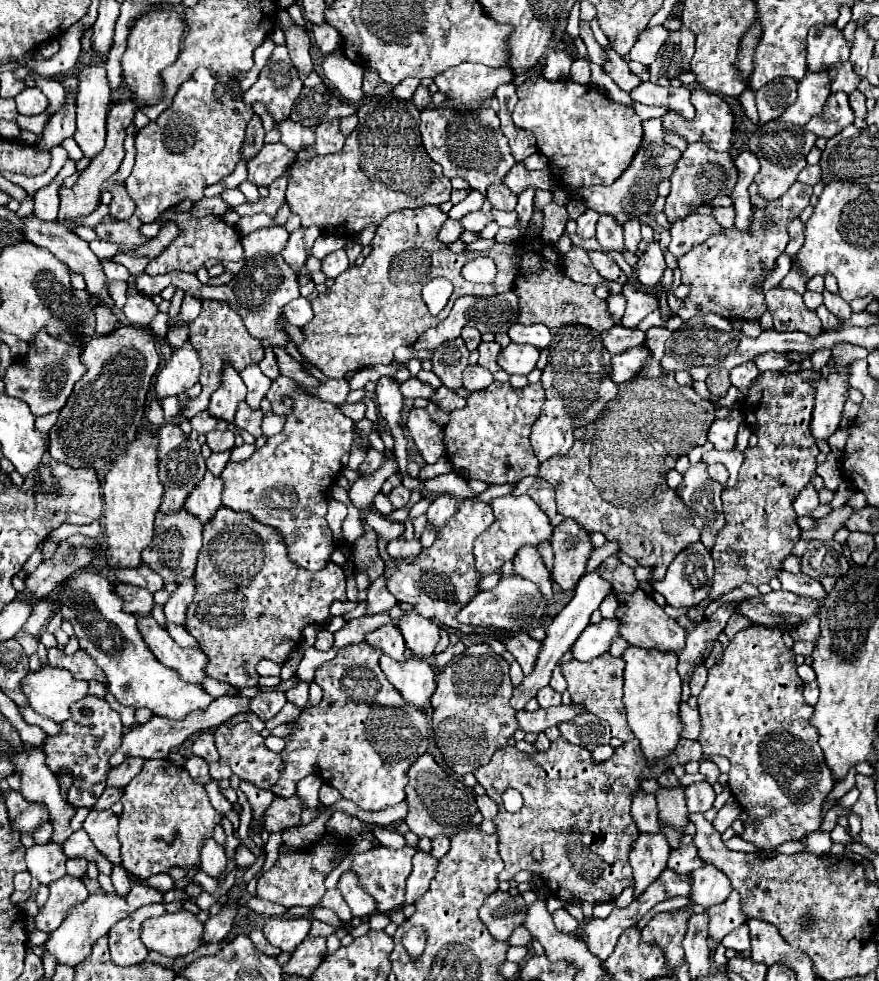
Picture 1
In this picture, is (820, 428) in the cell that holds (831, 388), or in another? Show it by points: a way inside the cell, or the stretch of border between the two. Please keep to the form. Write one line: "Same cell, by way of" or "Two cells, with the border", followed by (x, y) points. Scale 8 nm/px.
Same cell, by way of (824, 419)

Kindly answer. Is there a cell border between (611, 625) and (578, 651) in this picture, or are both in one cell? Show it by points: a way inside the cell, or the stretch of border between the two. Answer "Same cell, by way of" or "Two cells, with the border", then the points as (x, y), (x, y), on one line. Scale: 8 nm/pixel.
Same cell, by way of (593, 634)

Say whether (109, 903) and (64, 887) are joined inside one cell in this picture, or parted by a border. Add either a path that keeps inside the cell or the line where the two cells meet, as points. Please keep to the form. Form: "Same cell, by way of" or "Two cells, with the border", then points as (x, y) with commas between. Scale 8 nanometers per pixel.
Two cells, with the border (49, 934), (57, 930), (71, 913), (71, 910), (85, 902), (90, 895)

